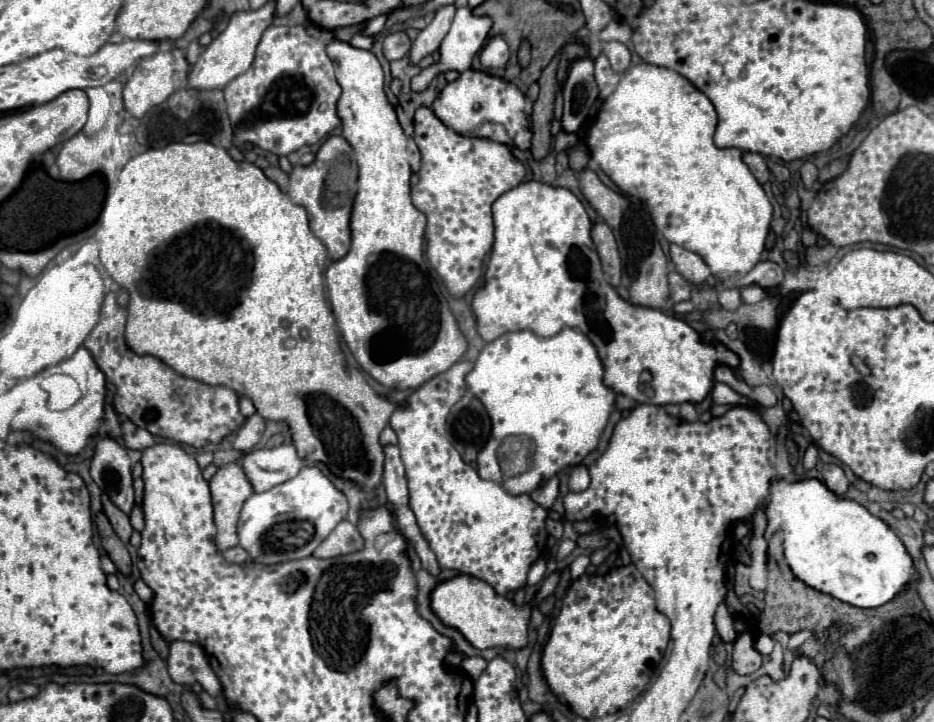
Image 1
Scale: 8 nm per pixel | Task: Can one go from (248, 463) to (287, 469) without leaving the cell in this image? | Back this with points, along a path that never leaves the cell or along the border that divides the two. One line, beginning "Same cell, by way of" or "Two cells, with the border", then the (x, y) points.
Same cell, by way of (255, 456), (288, 465)

